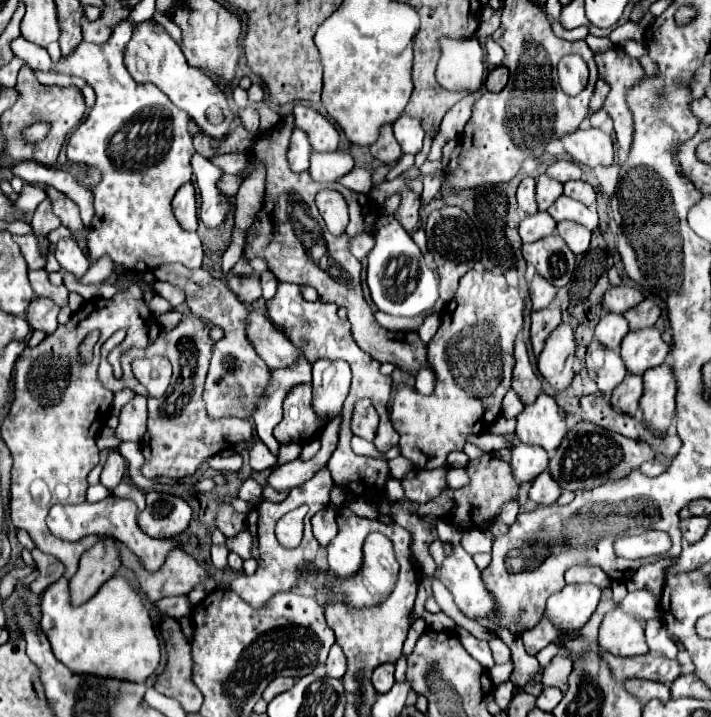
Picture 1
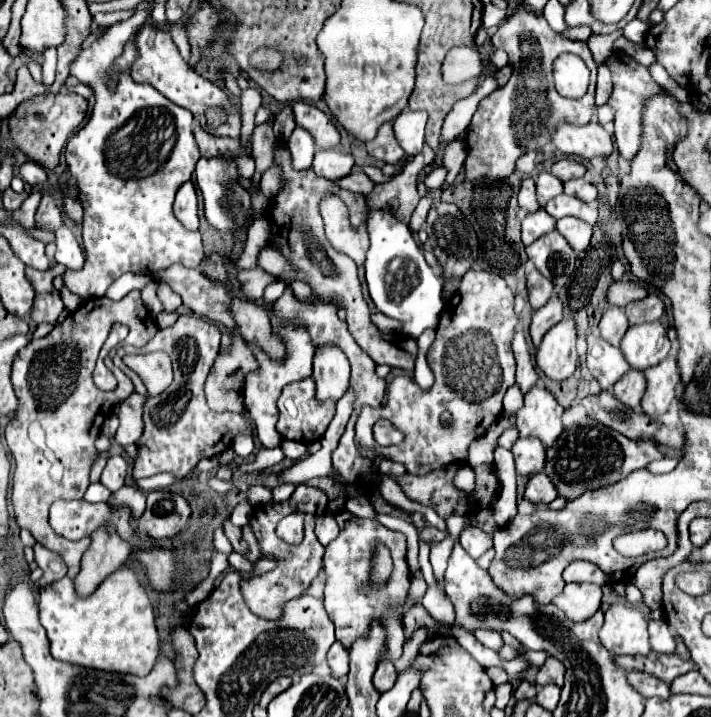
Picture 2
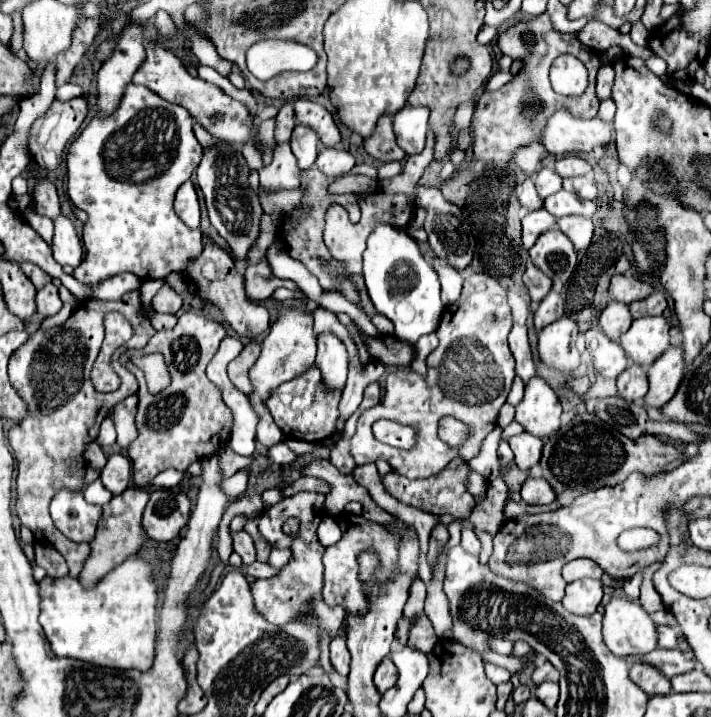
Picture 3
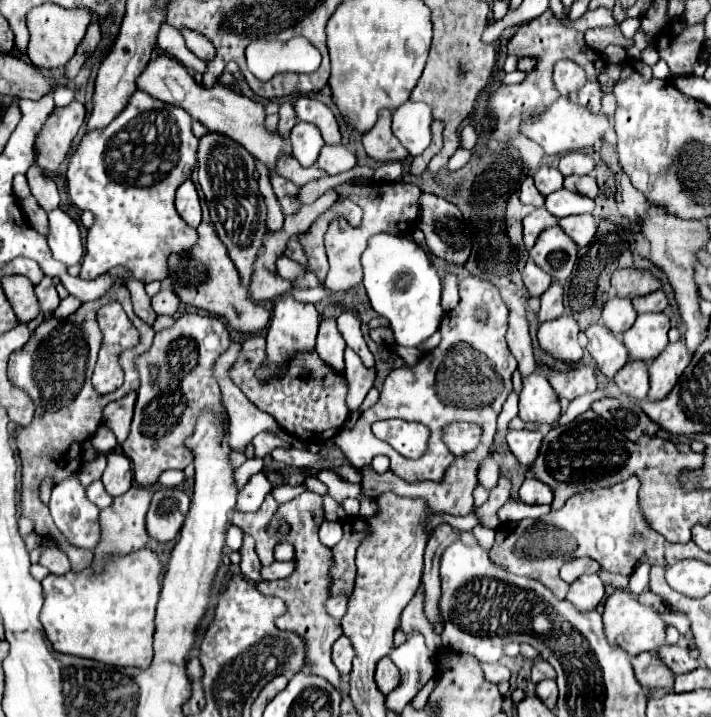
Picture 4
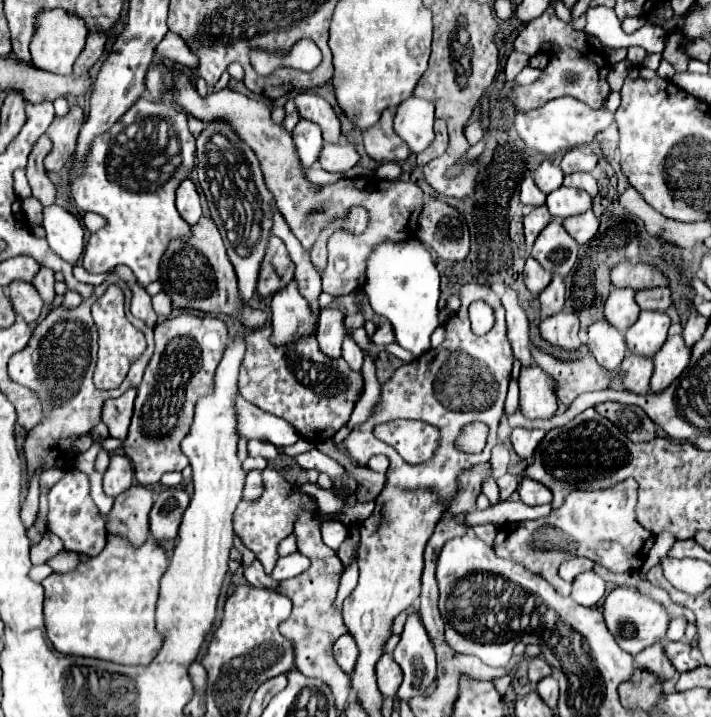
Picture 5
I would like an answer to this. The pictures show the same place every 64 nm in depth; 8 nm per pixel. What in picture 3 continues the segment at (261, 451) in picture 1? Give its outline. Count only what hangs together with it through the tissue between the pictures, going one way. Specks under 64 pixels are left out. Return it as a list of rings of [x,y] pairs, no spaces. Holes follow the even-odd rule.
[[[280,442],[268,450],[268,460],[272,464],[292,464],[296,458],[298,456],[294,452],[290,452],[290,448],[284,442]]]

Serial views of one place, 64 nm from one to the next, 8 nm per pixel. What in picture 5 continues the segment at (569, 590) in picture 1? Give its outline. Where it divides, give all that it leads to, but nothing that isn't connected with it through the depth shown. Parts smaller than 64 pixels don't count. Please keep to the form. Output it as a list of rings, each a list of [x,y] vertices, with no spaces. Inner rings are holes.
[[[584,572],[584,574],[576,576],[576,580],[572,584],[572,594],[570,596],[580,606],[592,608],[604,596],[604,586],[606,586],[604,580],[596,572]]]

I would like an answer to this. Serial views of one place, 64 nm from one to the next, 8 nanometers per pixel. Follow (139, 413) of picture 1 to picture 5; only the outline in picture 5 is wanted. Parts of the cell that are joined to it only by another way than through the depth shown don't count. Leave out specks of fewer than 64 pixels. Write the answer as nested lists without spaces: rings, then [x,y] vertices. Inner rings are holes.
[[[130,388],[120,398],[108,400],[106,408],[102,410],[102,422],[108,426],[110,436],[114,436],[118,440],[126,438],[128,426],[130,426],[130,418],[132,418],[134,398],[136,398],[136,390]]]

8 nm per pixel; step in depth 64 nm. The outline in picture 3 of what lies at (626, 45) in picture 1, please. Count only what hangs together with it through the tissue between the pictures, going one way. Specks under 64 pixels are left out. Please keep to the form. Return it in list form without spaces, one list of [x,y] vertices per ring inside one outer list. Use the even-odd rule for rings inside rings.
[[[653,55],[651,58],[646,60],[645,63],[646,66],[658,77],[667,73],[666,63],[656,55]]]

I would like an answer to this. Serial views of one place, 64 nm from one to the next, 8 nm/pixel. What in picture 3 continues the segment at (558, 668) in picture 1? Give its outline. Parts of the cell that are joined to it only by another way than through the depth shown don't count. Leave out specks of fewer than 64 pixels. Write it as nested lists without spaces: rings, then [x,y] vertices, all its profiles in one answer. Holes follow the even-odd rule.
[[[542,662],[542,664],[534,670],[534,676],[532,676],[532,680],[534,680],[536,686],[542,684],[542,682],[546,682],[546,680],[558,682],[558,678],[560,678],[560,672],[558,672],[550,662]]]

